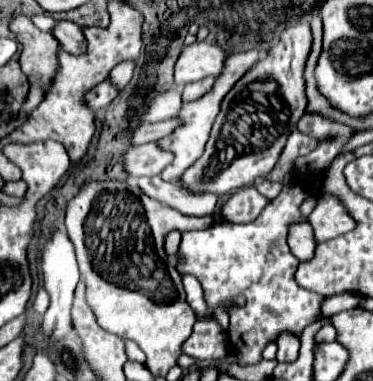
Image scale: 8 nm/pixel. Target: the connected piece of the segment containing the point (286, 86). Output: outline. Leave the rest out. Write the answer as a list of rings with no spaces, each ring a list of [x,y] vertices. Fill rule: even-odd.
[[[302,19],[300,23],[296,23],[294,27],[288,27],[280,39],[268,49],[268,55],[264,59],[260,59],[234,87],[232,91],[228,91],[228,95],[224,97],[222,101],[222,109],[214,121],[214,127],[212,127],[212,133],[210,133],[210,139],[206,143],[206,151],[204,155],[182,175],[182,185],[186,185],[188,189],[192,191],[212,191],[216,195],[222,195],[222,193],[230,193],[234,189],[242,189],[242,187],[248,187],[252,185],[258,177],[266,175],[274,163],[278,161],[278,155],[282,153],[282,147],[286,145],[286,139],[290,135],[292,129],[296,129],[300,117],[304,115],[304,109],[306,109],[306,95],[304,95],[304,79],[302,79],[302,71],[304,71],[304,63],[306,63],[306,57],[310,53],[310,45],[312,45],[312,33],[310,33],[310,25],[308,25],[308,19]],[[272,77],[280,87],[276,93],[268,93],[270,97],[270,117],[262,115],[262,113],[268,113],[268,103],[258,103],[252,99],[252,91],[262,91],[260,87],[250,87],[254,85],[256,81],[264,81]]]

